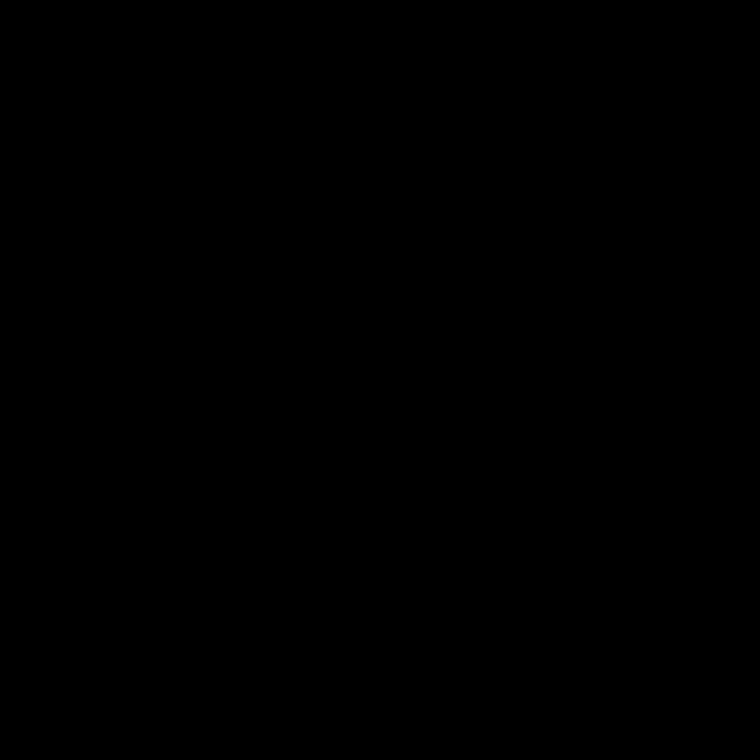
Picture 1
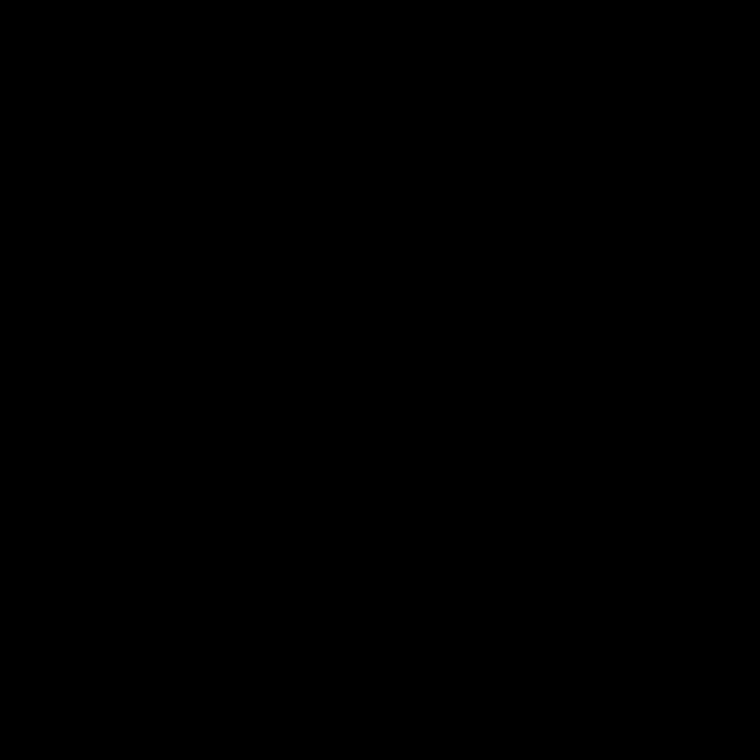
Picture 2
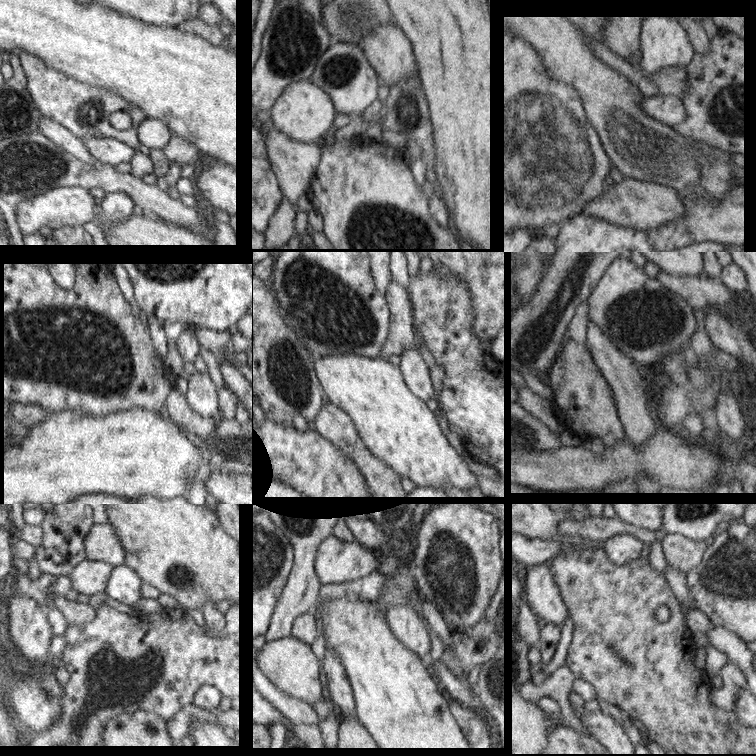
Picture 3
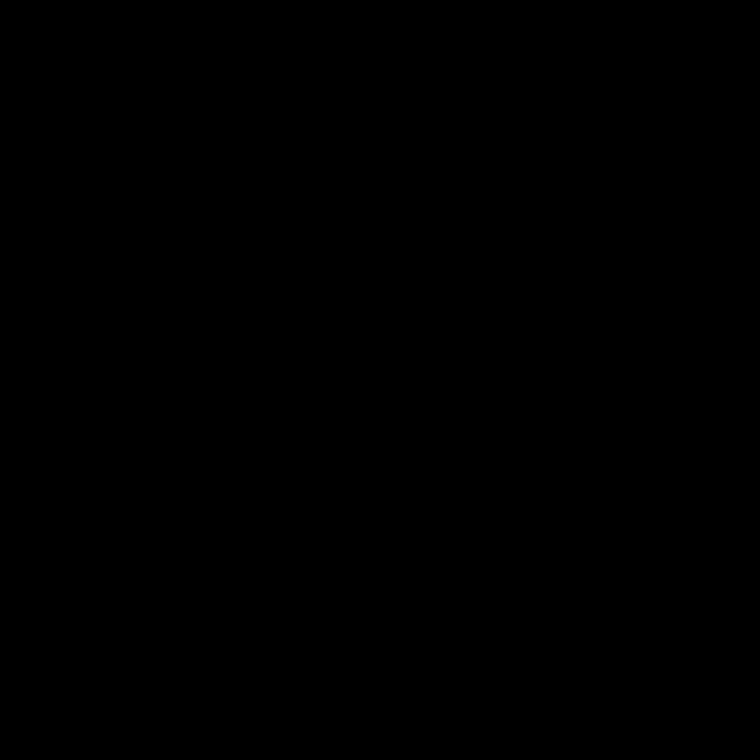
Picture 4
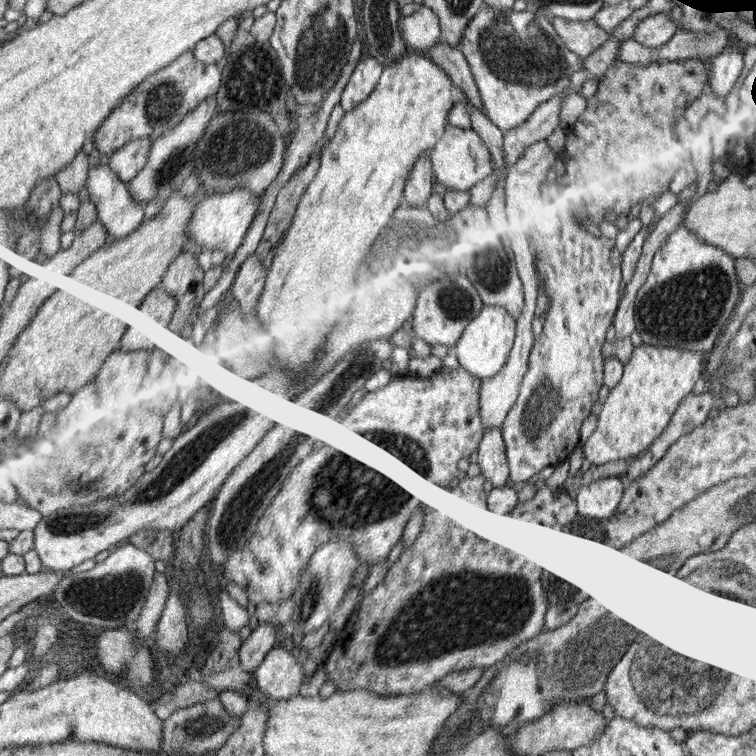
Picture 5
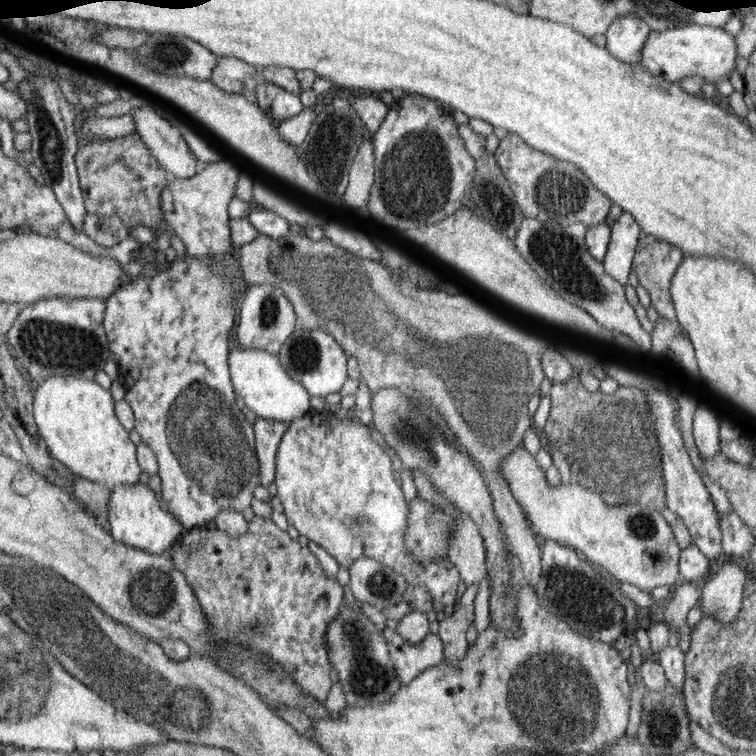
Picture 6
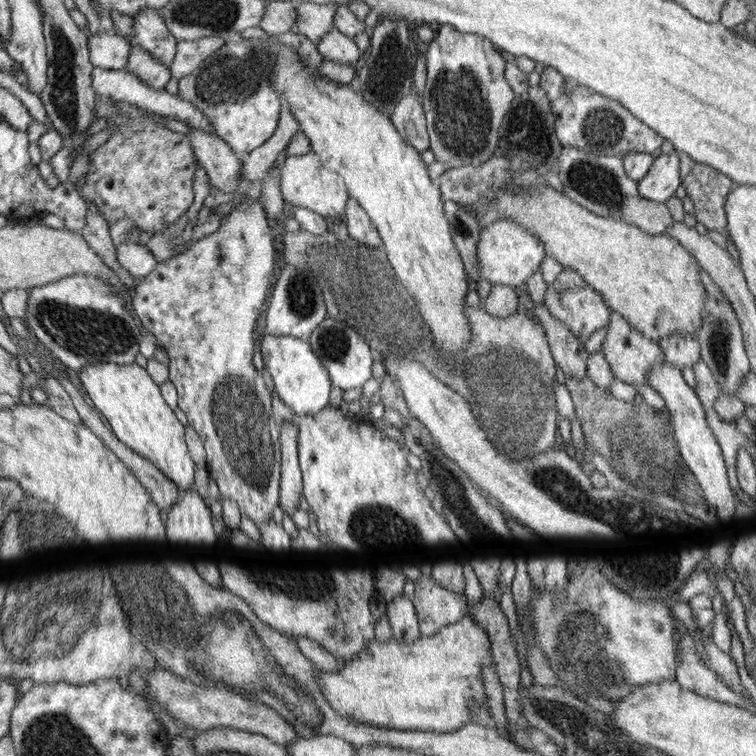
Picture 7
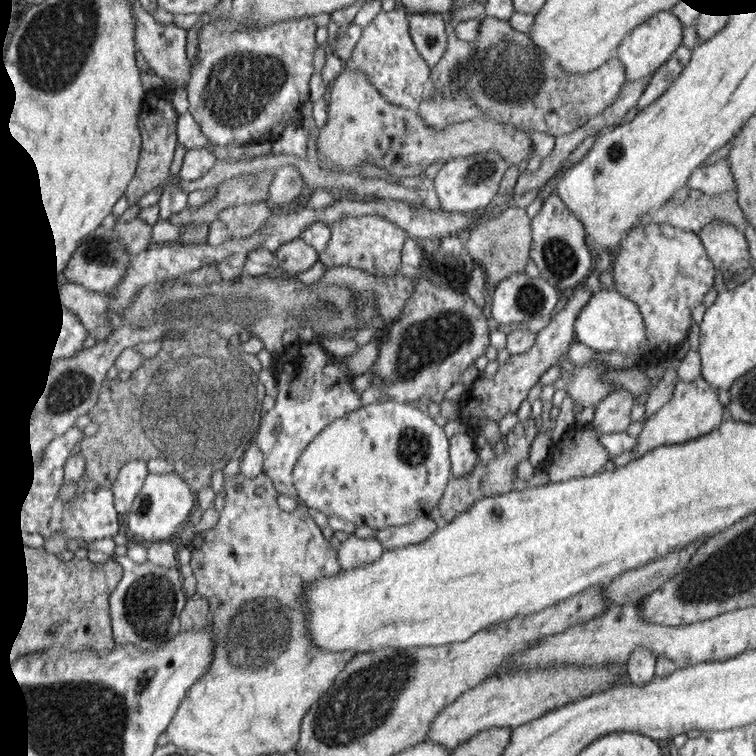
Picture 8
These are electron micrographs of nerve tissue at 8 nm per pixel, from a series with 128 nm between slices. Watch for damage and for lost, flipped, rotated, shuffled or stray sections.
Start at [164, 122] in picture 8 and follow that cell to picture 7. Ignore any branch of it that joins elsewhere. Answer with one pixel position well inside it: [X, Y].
[706, 187]

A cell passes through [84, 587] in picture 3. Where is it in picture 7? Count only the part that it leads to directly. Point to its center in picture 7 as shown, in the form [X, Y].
[629, 356]

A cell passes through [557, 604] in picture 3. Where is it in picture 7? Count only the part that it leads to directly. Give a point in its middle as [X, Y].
[27, 47]

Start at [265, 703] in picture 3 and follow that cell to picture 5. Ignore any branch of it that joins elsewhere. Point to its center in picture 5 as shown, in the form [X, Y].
[584, 280]

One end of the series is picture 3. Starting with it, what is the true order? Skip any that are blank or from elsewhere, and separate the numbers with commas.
3, 5, 7, 6, 8

